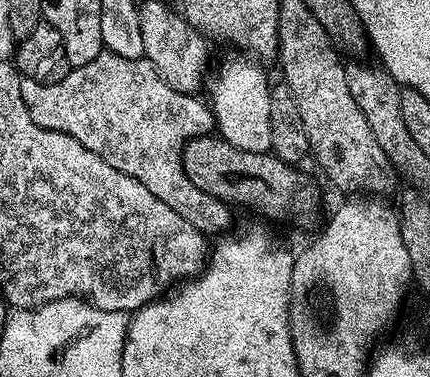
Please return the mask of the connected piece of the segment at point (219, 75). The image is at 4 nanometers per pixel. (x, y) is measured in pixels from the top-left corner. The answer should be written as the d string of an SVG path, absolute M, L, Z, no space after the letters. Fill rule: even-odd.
M232 53L212 79L210 106L220 138L243 151L271 152L270 82L261 64L244 53ZM248 58L248 59L247 59ZM260 66L260 67L259 67Z

